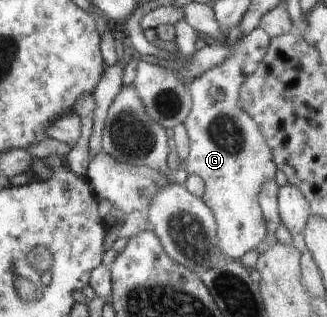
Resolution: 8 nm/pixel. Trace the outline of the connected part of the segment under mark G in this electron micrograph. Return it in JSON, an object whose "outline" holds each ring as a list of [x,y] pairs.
{"outline":[[[260,26],[252,29],[238,44],[234,44],[233,53],[208,73],[187,85],[191,92],[193,105],[191,113],[183,125],[189,136],[189,155],[183,157],[184,168],[190,175],[199,176],[205,184],[202,200],[210,207],[217,224],[217,239],[219,247],[226,259],[238,261],[249,250],[259,250],[264,246],[267,226],[258,202],[261,186],[270,179],[281,180],[280,172],[273,161],[273,154],[267,145],[258,125],[238,104],[242,83],[258,68],[269,47],[270,36]]]}

